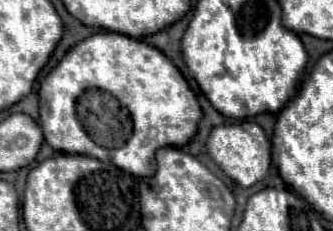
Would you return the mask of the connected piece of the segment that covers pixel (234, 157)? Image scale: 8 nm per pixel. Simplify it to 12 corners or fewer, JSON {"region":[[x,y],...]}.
{"region":[[257,122],[215,126],[213,162],[243,188],[271,166]]}

